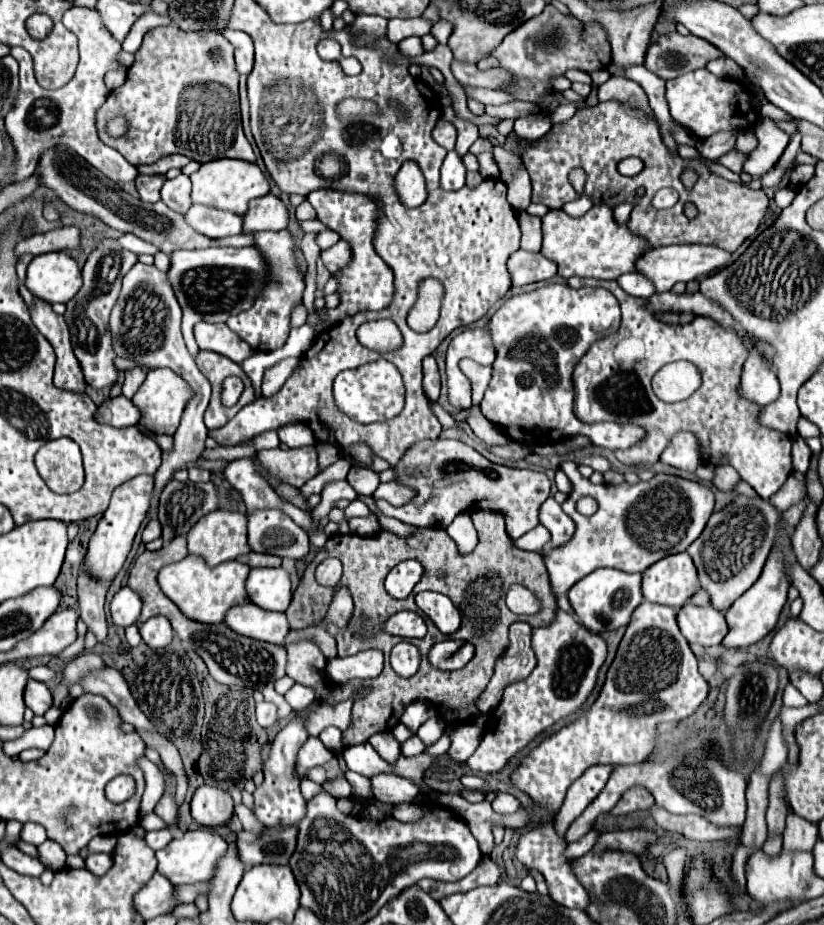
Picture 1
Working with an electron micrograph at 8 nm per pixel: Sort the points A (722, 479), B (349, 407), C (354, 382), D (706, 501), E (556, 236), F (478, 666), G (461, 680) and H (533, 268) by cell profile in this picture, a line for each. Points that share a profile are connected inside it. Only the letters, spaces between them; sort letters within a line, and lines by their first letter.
A
B C
D
E
F G
H

